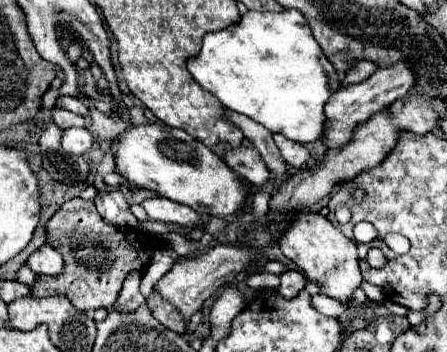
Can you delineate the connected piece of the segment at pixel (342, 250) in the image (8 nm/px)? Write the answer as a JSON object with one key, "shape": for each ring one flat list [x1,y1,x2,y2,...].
{"shape":[[311,212,297,214,295,220,279,238,279,248,291,262,297,264,297,268,307,276,309,282,319,286,321,294,331,296,339,302,351,304,353,292,361,286,357,248,355,248,355,242,345,238,343,232,335,228,327,218]]}

